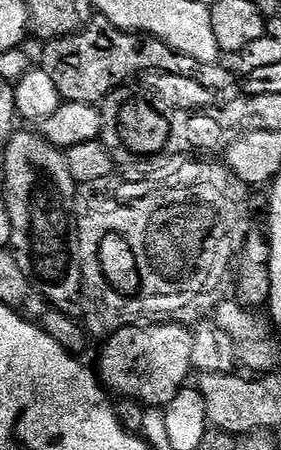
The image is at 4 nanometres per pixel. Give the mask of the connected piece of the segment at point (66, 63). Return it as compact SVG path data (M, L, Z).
M101 18L91 19L78 32L45 41L43 48L46 49L42 52L40 67L49 74L52 82L56 82L56 90L60 90L63 101L101 102L109 92L133 81L130 80L133 76L141 77L148 72L180 74L200 82L200 86L214 89L218 94L222 94L234 80L233 74L225 68L225 63L201 64L196 62L196 58L188 58L157 36L124 32L112 22Z

